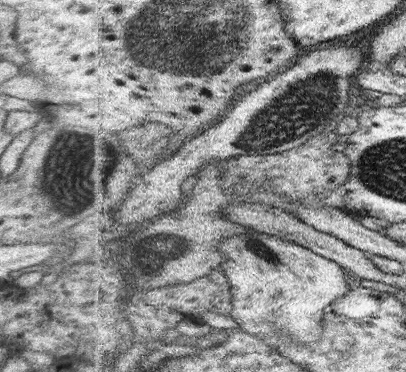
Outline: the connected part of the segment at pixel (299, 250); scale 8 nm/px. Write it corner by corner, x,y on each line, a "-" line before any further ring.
255,230
249,232
249,236
239,235
228,238
222,244
222,251
224,252
224,256
228,258
228,260
222,264
222,267
227,274
227,279
232,283
232,291
234,292
234,310
231,317
239,324
240,329
258,335
259,337
263,337
269,342
274,341
274,337
276,337
277,333
287,330
293,338
297,338
299,343
303,343
303,345
307,345
307,347
309,347
309,345
317,345
317,343
323,339
323,335
325,335
323,321
325,321
327,308
331,306
335,300
344,298
344,296
347,296
352,291
352,288
349,285
349,280
347,280
347,274
345,274
344,266
341,266
336,260
331,260
329,257
323,256
321,253
307,248
298,241
289,240
287,236
269,235
268,233
261,233

